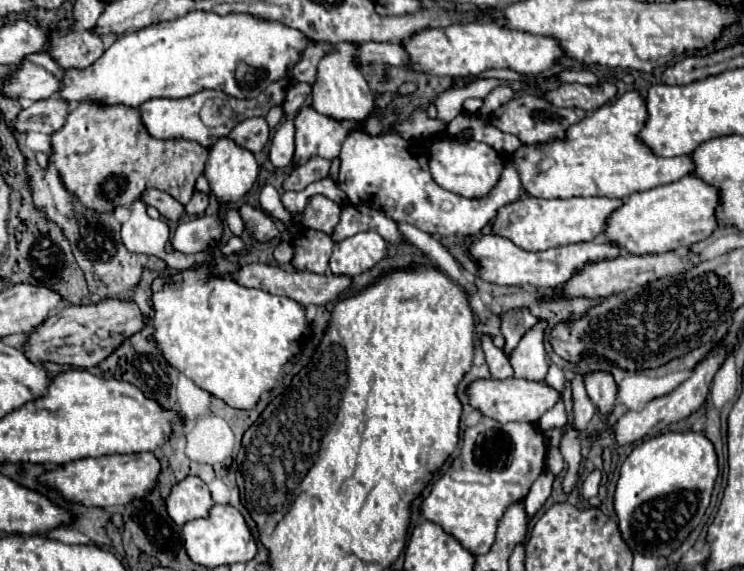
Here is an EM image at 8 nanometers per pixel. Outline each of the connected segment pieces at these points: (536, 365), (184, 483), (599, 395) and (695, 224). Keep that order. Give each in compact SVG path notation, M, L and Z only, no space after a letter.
M538 322L532 330L524 334L518 348L510 354L510 364L514 368L516 378L538 380L542 382L548 372L546 350L544 350L544 328L546 322Z
M186 476L178 484L174 484L164 502L168 516L178 526L188 520L208 516L208 508L214 504L208 486L198 476Z
M594 372L584 378L586 382L586 392L590 400L596 404L600 414L610 414L616 404L616 384L612 374L608 372Z
M688 174L678 182L628 196L622 206L608 216L602 238L604 242L636 256L676 252L708 238L718 228L718 220L714 216L716 200L716 188L708 188L708 184L700 184L696 176Z

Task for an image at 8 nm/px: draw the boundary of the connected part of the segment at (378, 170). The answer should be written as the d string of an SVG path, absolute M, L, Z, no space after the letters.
M356 130L342 144L338 188L356 206L368 204L396 222L406 222L438 236L478 234L488 220L496 216L496 208L524 196L520 178L510 164L504 166L500 180L484 198L466 198L444 190L432 180L432 176L428 176L428 157L423 147L396 134L368 136L366 132Z

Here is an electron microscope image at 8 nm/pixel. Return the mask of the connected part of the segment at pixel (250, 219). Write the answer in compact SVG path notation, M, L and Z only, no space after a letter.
M244 204L240 208L240 216L242 216L242 220L246 222L246 228L252 232L252 236L256 240L266 242L266 240L272 240L274 236L278 236L274 220L268 214L264 214L262 210L256 210L250 204Z

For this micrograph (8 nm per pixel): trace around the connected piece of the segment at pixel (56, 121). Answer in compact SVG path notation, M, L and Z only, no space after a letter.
M58 96L38 100L30 108L24 108L14 118L14 128L18 132L46 132L52 134L62 128L64 116L68 114L68 102Z

